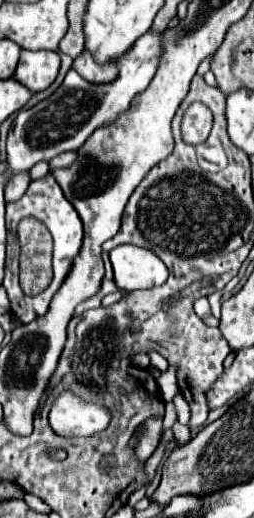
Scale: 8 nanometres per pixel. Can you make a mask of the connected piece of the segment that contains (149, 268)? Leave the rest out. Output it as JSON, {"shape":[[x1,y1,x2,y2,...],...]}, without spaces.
{"shape":[[120,245,110,251,110,261,114,267,114,281,122,291,150,289,162,285,168,279,166,265,150,249,136,245]]}

